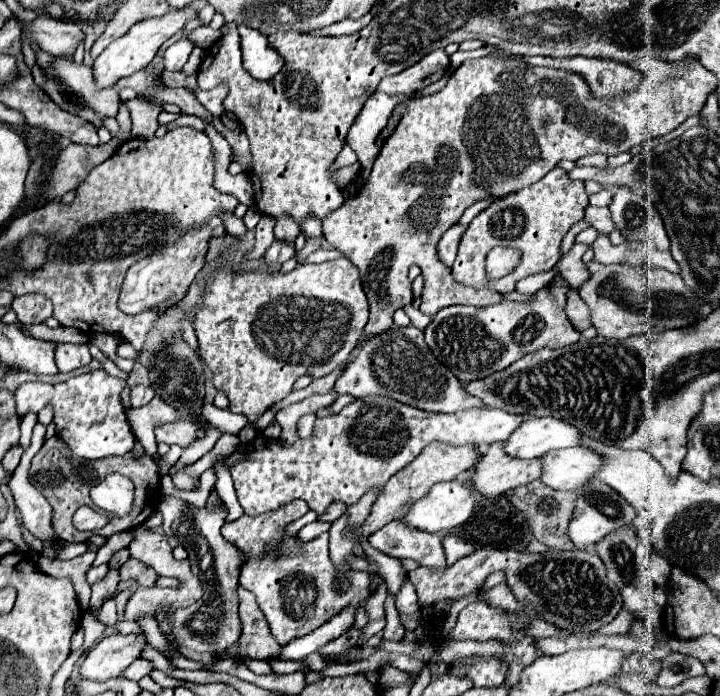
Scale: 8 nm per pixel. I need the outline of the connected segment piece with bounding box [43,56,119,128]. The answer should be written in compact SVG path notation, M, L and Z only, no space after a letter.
M53 58L51 60L51 68L43 68L43 76L47 78L43 84L43 92L47 92L47 96L65 112L75 112L75 116L87 120L89 124L93 124L95 128L99 128L103 124L103 118L117 116L119 110L119 88L107 88L103 92L99 92L93 84L93 76L91 76L91 66L83 64L83 62L75 62L73 58Z

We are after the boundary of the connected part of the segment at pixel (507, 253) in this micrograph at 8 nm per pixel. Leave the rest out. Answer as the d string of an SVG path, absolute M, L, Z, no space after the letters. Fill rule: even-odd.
M494 247L487 255L486 270L489 280L499 280L515 270L521 252L510 247Z

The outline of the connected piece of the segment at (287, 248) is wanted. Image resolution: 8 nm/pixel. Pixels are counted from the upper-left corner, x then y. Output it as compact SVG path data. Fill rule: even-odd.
M275 240L267 252L265 252L265 262L269 266L275 266L275 264L283 264L287 262L291 256L295 254L295 248L291 242L283 242L283 240Z

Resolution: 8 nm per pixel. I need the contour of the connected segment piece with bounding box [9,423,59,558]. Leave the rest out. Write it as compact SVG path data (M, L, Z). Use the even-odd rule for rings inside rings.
M35 424L33 428L33 438L31 438L31 446L23 452L21 456L21 462L19 462L19 468L15 470L13 478L9 480L9 488L15 496L15 504L17 508L21 510L21 516L23 516L23 526L35 536L41 540L43 544L43 556L47 558L57 558L55 550L53 550L53 544L59 540L57 532L53 530L53 524L51 524L51 518L53 518L53 510L49 506L49 502L37 492L37 488L33 488L29 484L29 478L27 478L27 472L29 472L29 464L31 464L31 458L41 450L43 446L43 438L45 438L45 426L43 424Z

